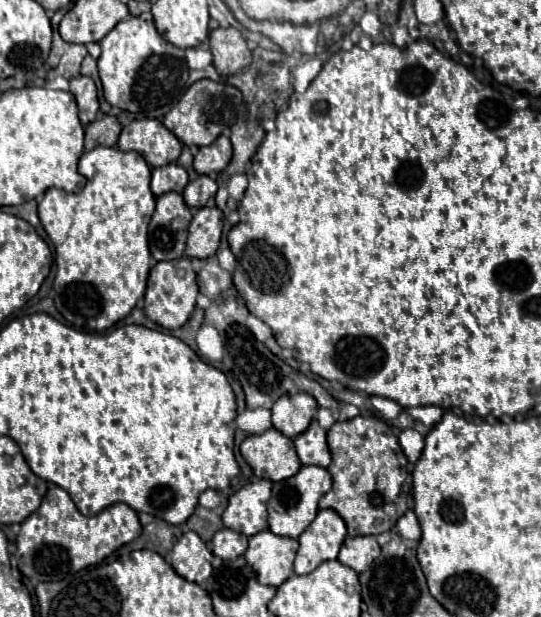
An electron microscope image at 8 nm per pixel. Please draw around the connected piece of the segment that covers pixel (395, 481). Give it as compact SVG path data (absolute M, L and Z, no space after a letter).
M355 416L351 420L335 422L327 432L327 444L333 458L327 468L333 478L333 488L319 500L319 508L335 510L345 520L349 536L391 530L407 510L403 498L407 458L391 426L375 416Z

